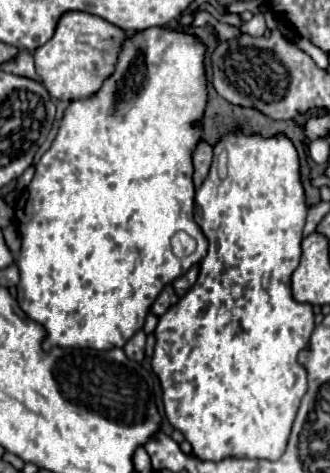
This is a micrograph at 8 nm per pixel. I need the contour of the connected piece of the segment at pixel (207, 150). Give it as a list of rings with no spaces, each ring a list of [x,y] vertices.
[[[201,141],[193,153],[193,165],[195,165],[195,173],[193,173],[193,183],[195,187],[201,185],[201,181],[205,181],[207,173],[209,173],[209,165],[213,159],[213,147],[205,141]]]

